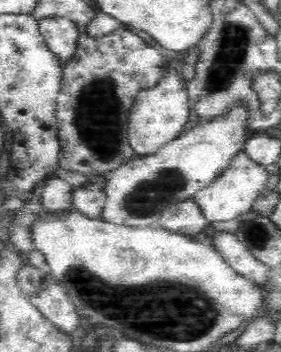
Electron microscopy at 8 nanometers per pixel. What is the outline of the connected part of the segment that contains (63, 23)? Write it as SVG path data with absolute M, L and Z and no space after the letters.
M65 17L38 18L38 29L48 47L60 56L63 64L75 52L75 44L79 33L71 20Z

